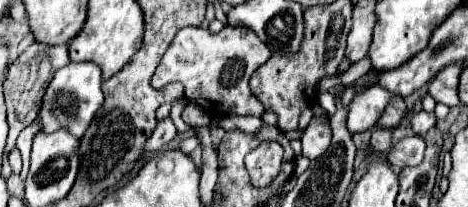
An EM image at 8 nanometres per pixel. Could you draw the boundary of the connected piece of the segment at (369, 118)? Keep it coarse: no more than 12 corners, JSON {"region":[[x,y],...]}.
{"region":[[380,84],[358,94],[346,118],[348,132],[374,128],[392,92]]}

